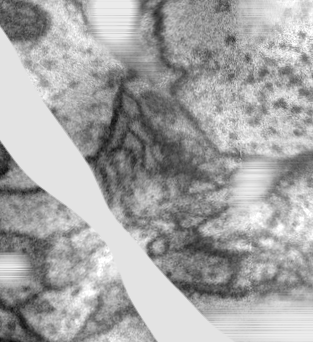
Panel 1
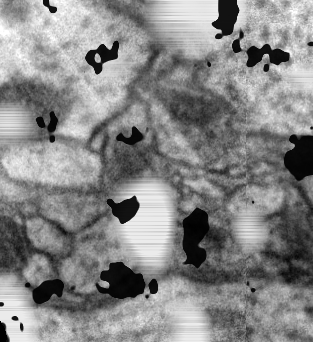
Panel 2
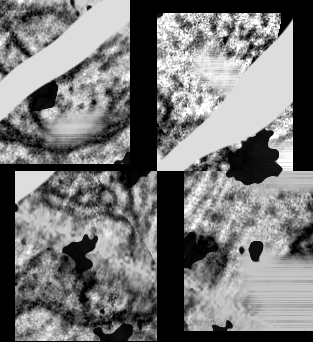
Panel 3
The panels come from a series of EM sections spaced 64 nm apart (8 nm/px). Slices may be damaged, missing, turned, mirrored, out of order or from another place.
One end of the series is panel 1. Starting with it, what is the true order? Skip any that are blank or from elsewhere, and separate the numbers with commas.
1, 3, 2

